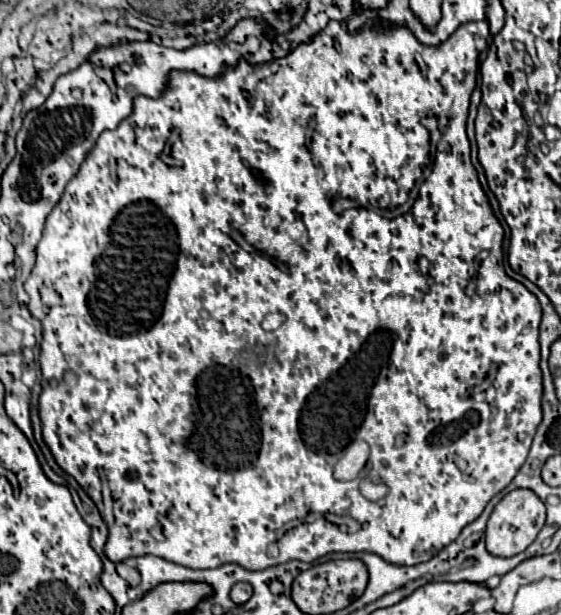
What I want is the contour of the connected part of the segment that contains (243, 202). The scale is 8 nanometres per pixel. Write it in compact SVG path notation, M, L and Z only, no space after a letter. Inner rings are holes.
M487 20L470 21L460 25L444 43L436 47L422 45L414 33L408 27L396 27L396 25L366 25L358 29L356 33L348 33L344 27L336 31L330 23L330 27L322 29L314 35L312 41L300 43L294 51L290 51L286 57L276 59L276 73L268 79L260 79L254 89L246 89L246 77L254 71L254 65L250 65L246 59L240 59L234 67L226 69L222 75L210 79L202 77L192 71L172 71L166 83L166 89L160 97L134 97L134 111L130 117L126 117L118 129L104 131L94 147L84 157L84 163L80 165L78 173L68 181L58 205L52 209L52 213L46 217L44 235L40 243L36 245L36 261L34 267L24 281L24 289L30 295L28 311L32 317L36 317L42 323L42 343L40 343L40 371L42 371L42 393L38 401L38 413L42 421L42 435L46 445L50 447L56 463L72 475L80 487L88 493L88 497L96 503L104 523L108 525L108 541L104 545L104 553L110 561L124 561L128 557L140 557L140 555L156 555L168 561L174 561L178 565L190 567L190 569L210 569L224 563L236 563L242 565L248 571L260 571L268 569L272 565L280 565L292 559L312 563L318 557L326 553L358 553L358 551L370 551L380 555L384 561L394 565L418 565L422 561L428 561L436 551L452 543L460 531L472 523L480 515L480 511L486 507L486 503L500 493L516 475L516 471L522 467L524 459L528 457L530 443L534 439L536 427L542 419L540 399L542 399L542 371L540 371L540 343L538 343L538 325L542 317L540 303L536 295L532 295L520 281L512 279L504 271L504 253L502 253L502 237L504 229L500 221L496 219L490 201L478 181L478 173L470 161L470 141L466 135L466 119L468 119L468 107L470 107L470 95L476 87L476 73L478 73L478 55L486 49L486 37L490 36ZM416 53L422 53L426 63L426 73L422 75ZM424 117L432 117L438 123L440 139L436 141L432 149L430 133L422 125ZM268 313L282 313L286 319L276 331L264 331L262 321ZM404 433L404 443L396 447L396 435ZM354 439L362 439L370 445L370 459L368 459L368 471L366 475L374 483L384 483L390 491L380 501L368 501L360 493L360 481L336 481L334 479L334 463L338 459L336 451L342 451L346 445L350 445Z

